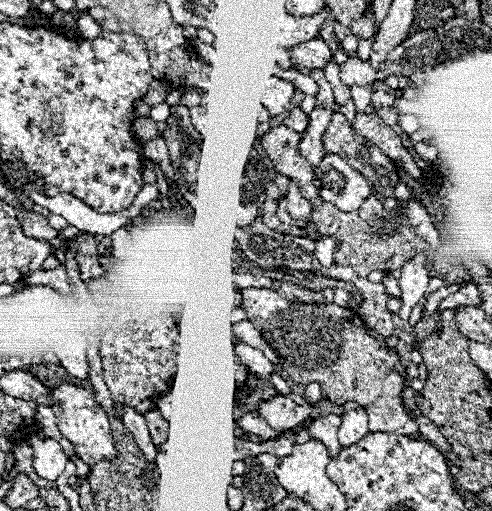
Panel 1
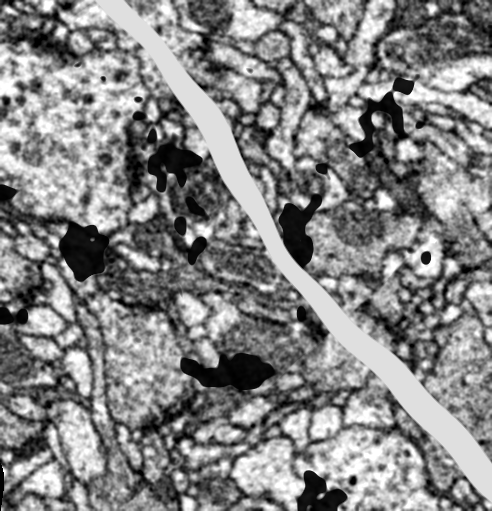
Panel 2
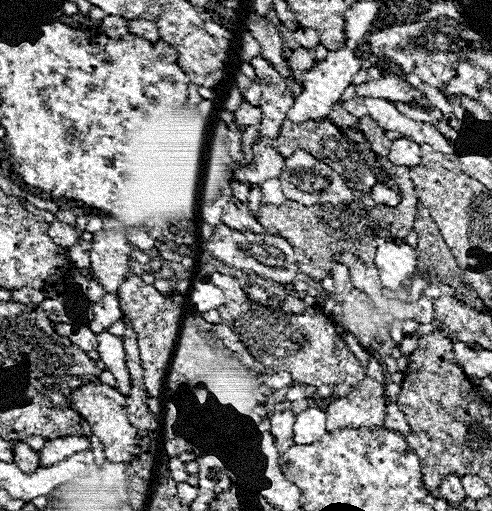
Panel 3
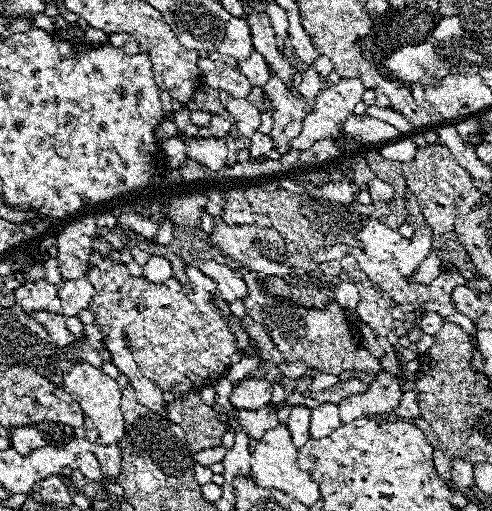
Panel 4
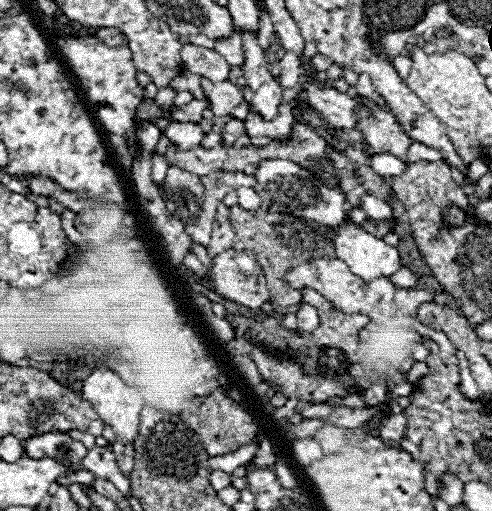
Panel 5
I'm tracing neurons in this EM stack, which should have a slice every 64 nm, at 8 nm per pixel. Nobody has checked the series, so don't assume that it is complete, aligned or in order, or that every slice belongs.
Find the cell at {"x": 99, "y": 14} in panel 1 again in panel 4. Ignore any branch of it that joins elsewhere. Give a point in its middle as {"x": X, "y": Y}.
{"x": 123, "y": 41}

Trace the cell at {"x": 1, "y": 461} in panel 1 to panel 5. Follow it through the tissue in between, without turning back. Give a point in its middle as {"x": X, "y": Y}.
{"x": 56, "y": 446}

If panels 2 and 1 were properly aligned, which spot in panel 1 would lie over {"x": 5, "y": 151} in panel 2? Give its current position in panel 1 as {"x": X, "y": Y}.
{"x": 21, "y": 131}

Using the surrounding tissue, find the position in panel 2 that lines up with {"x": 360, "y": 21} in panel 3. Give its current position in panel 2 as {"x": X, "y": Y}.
{"x": 377, "y": 22}

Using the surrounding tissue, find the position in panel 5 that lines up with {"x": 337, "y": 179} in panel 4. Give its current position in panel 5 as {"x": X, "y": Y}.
{"x": 322, "y": 196}

